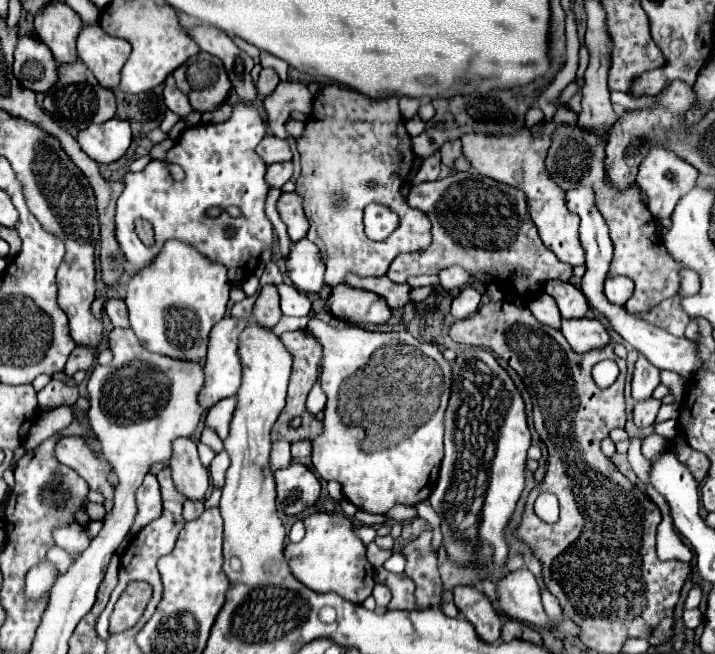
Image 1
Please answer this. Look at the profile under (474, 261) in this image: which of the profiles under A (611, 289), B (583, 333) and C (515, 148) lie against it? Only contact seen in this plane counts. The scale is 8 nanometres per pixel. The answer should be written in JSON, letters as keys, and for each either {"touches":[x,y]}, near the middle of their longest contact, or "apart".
{"A":"apart","B":"apart","C":{"touches":[528,212]}}

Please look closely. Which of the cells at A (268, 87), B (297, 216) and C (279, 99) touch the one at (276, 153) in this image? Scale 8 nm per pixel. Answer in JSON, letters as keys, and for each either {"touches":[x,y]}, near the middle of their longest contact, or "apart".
{"A":"apart","B":"apart","C":{"touches":[274,135]}}

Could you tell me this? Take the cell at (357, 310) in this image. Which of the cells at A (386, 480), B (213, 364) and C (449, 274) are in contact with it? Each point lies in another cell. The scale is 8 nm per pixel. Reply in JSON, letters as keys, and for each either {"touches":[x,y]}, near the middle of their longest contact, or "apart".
{"A":{"touches":[350,323]},"B":"apart","C":"apart"}

